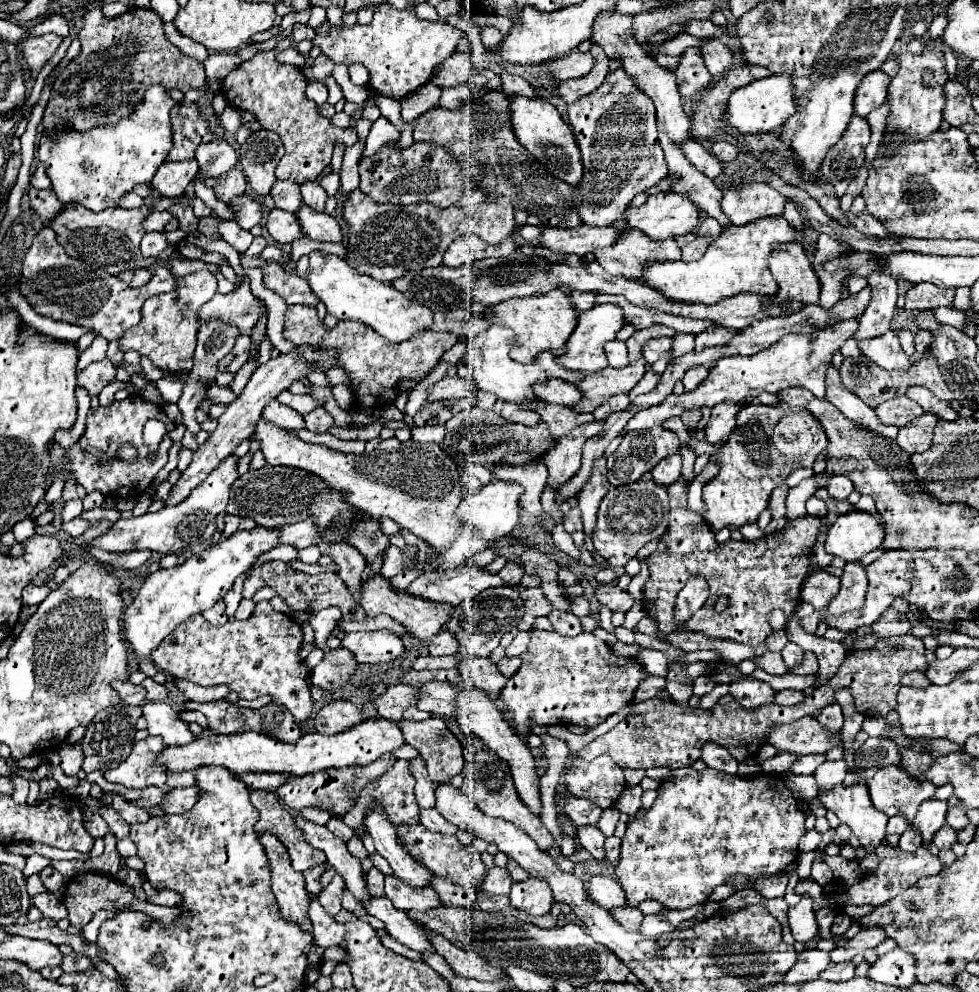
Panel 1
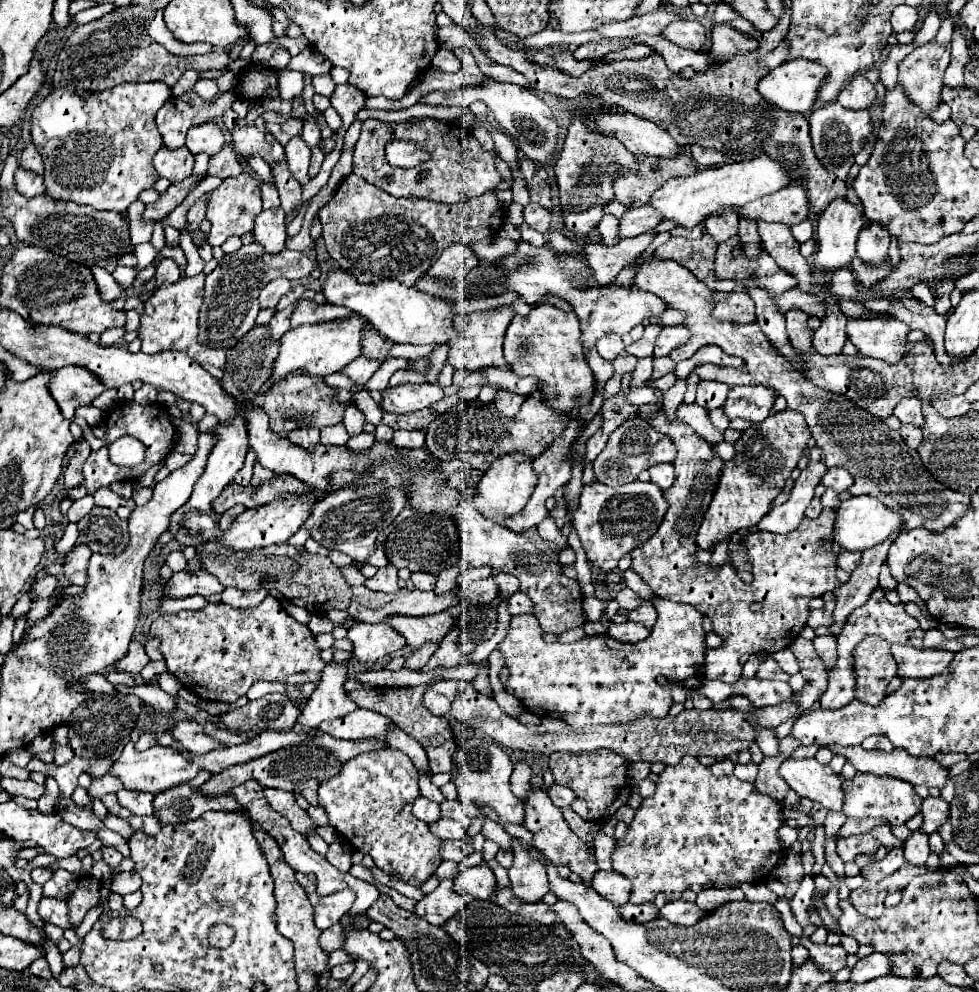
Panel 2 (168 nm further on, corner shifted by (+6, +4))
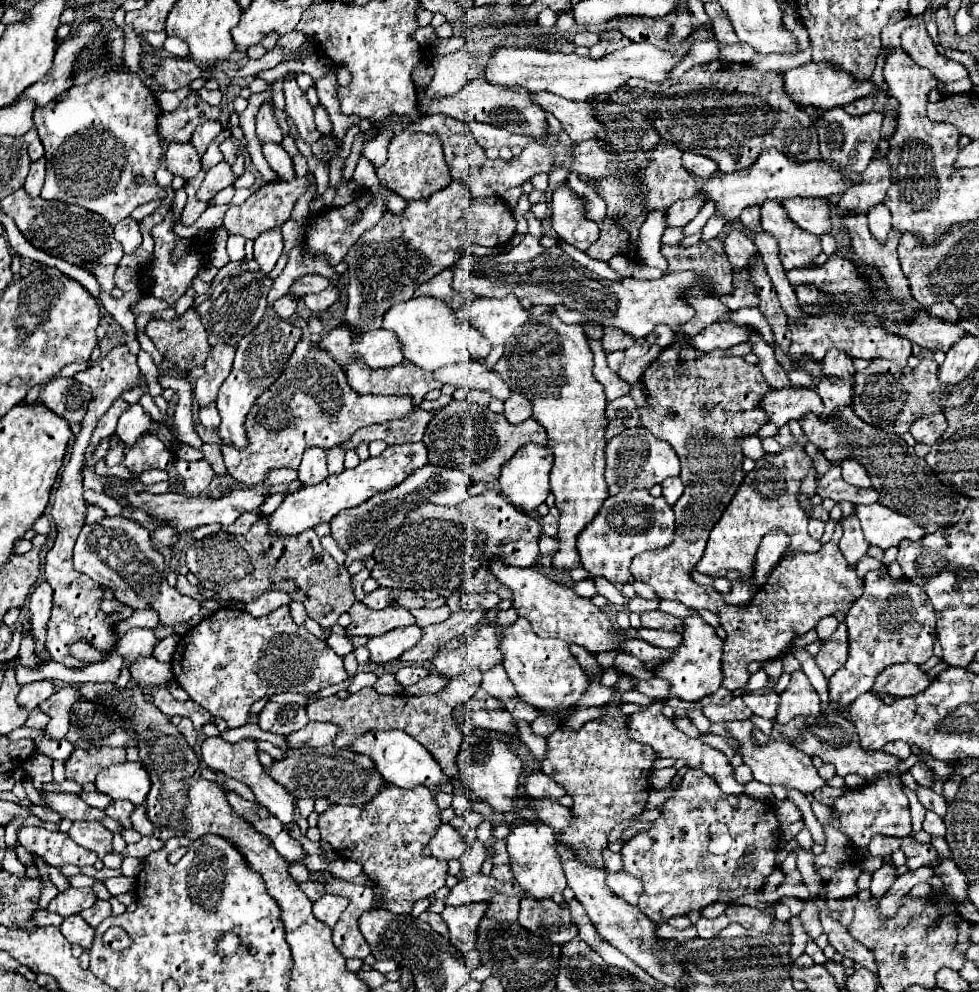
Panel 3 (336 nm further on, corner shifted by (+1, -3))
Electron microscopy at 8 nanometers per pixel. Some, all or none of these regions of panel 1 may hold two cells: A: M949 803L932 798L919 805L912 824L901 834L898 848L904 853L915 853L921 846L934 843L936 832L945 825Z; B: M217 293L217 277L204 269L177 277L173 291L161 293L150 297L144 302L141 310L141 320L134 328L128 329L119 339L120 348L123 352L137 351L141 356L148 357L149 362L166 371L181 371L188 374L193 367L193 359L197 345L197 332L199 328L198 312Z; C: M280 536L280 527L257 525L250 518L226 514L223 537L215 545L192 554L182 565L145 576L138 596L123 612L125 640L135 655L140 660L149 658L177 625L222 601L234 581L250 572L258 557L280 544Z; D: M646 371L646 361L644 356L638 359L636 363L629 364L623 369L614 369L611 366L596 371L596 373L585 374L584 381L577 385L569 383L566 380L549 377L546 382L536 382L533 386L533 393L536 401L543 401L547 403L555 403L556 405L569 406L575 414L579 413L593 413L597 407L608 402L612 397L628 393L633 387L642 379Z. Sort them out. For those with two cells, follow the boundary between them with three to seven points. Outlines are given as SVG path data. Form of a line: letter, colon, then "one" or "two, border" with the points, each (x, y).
A: two, border (912, 823), (913, 828), (921, 837), (922, 845)
B: one
C: two, border (255, 525), (251, 528), (239, 529), (223, 536)
D: two, border (577, 386), (576, 388), (581, 396), (573, 404), (568, 405)

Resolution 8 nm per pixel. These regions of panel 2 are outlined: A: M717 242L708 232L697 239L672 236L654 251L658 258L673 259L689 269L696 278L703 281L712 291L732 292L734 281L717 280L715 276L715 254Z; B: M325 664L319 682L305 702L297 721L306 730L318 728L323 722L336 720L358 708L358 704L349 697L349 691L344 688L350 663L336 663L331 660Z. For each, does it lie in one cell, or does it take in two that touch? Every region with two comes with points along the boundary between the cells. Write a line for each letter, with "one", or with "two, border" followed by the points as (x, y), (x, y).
A: one
B: one

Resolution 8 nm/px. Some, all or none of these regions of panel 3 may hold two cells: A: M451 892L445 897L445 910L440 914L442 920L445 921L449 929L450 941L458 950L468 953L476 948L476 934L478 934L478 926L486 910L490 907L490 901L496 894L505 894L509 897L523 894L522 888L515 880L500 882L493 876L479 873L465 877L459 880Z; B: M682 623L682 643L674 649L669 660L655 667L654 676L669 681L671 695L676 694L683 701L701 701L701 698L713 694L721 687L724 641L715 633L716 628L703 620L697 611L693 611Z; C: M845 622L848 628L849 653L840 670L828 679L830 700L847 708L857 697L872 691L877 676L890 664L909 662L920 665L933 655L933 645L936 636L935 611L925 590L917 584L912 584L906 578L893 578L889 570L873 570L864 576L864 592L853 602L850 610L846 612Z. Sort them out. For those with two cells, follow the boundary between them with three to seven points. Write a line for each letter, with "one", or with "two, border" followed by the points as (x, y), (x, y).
A: two, border (489, 901), (472, 901), (460, 905), (446, 906)
B: one
C: one

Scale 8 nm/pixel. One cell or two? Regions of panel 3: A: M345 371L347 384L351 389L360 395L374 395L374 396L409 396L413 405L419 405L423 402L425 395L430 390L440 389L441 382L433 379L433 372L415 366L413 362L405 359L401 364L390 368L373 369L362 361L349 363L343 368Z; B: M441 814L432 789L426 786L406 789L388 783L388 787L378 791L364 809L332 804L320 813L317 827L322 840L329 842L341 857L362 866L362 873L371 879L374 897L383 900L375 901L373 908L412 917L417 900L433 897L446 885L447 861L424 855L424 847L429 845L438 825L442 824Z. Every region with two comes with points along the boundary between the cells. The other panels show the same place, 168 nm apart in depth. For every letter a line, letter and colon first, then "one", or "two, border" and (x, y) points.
A: one
B: one

